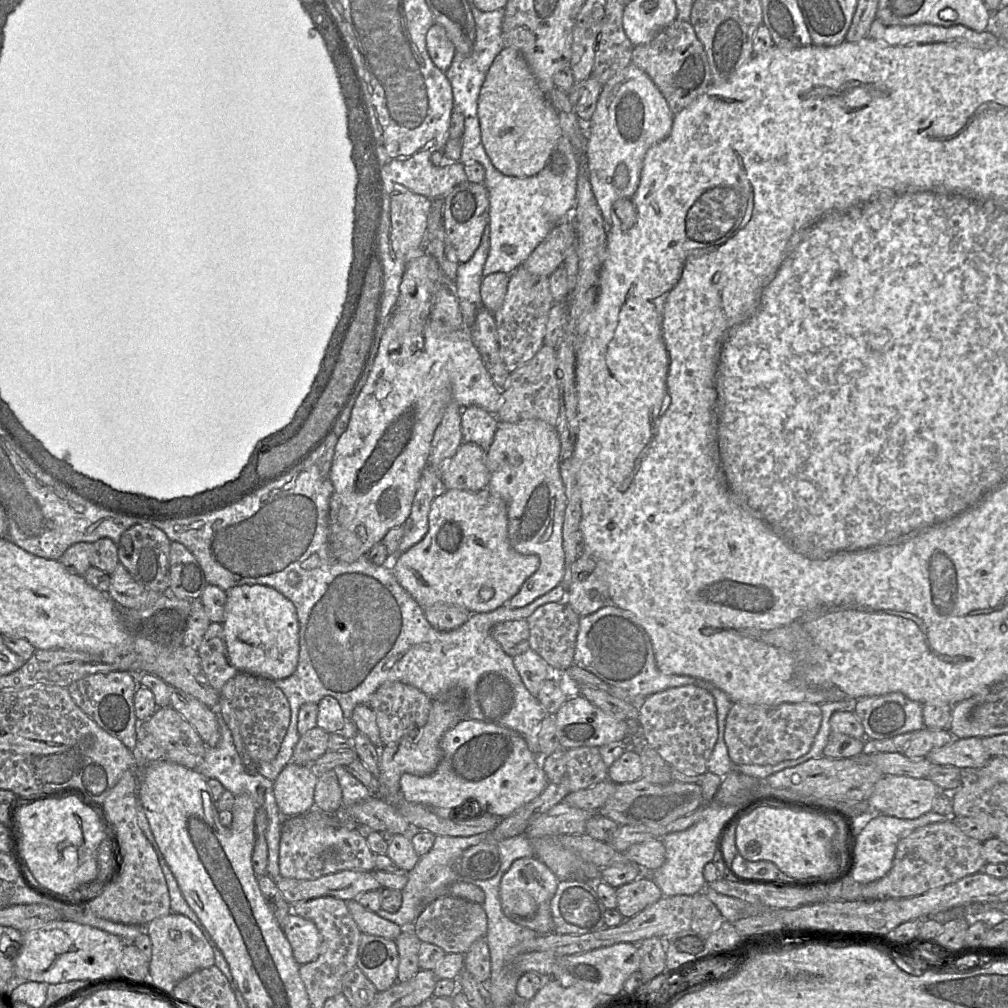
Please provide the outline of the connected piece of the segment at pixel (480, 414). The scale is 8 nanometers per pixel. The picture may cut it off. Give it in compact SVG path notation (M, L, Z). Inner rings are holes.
M478 406L462 408L461 431L462 442L478 444L485 452L488 452L499 425L494 414L491 414Z

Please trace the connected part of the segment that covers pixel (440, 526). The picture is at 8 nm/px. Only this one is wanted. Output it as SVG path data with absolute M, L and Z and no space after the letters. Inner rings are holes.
M488 488L479 492L442 489L431 504L426 535L407 551L385 561L383 565L393 569L402 587L423 609L436 603L447 603L474 614L491 612L507 605L523 583L537 571L540 559L537 555L520 554L511 546L506 504L491 494Z

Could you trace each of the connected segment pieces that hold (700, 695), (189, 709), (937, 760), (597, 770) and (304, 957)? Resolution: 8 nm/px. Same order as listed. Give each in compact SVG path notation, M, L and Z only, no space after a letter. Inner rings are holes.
M687 685L648 696L638 718L646 742L673 768L689 775L703 775L718 739L716 705L706 690Z
M171 686L169 706L194 727L206 746L218 745L220 740L219 723L217 715L209 707L192 695Z
M969 737L954 739L950 744L932 750L926 758L935 765L972 770L984 766L991 756L984 748L982 738Z
M578 747L567 751L565 777L569 792L576 792L608 779L608 767L603 762L599 747Z
M291 912L283 921L282 930L293 956L300 965L315 961L320 954L321 936L316 925Z

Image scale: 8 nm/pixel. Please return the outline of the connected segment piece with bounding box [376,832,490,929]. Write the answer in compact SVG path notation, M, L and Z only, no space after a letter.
M490 832L472 836L437 835L430 851L424 856L421 856L415 867L408 872L408 882L401 890L402 904L399 910L396 912L388 912L380 909L376 913L380 917L398 924L402 929L411 928L419 914L429 903L448 894L448 892L444 892L443 888L457 878L450 869L450 866L455 863L466 849L488 840L489 836Z

